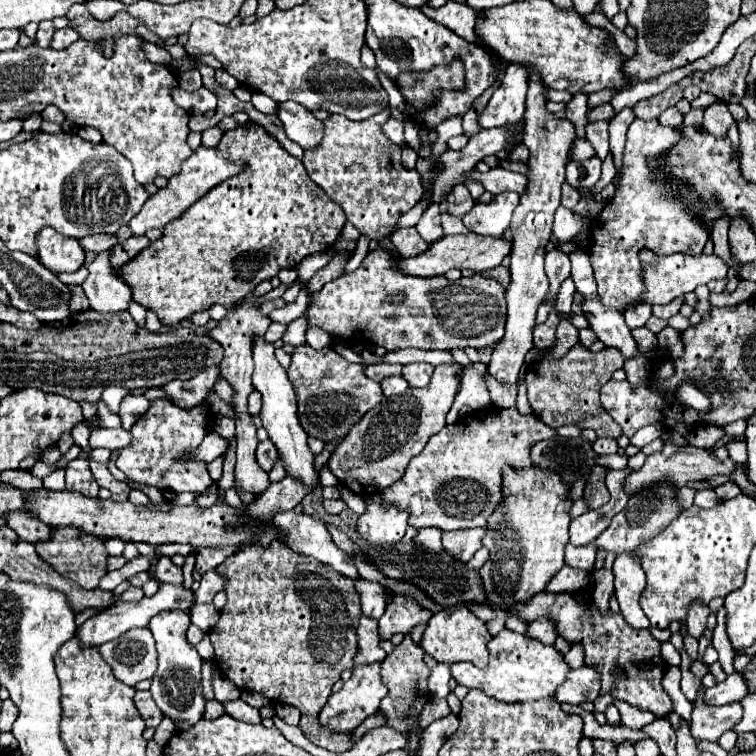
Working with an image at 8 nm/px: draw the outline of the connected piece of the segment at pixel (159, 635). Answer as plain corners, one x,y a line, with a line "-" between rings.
168,610
164,614
158,614
150,620
148,628
154,634
156,648
158,648
158,670
152,678
150,694
164,716
168,716
174,722
188,722
196,724
204,714
204,694
200,684
200,670
202,670
202,658
196,652
196,648
186,640
186,630
190,626
190,616
182,610

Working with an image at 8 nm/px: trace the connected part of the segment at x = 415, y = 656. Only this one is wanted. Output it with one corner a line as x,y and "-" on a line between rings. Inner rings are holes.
410,634
404,636
402,644
398,644
390,656
384,658
382,662
382,680
388,686
388,696
382,700
380,704
380,712
384,712
388,716
386,726
392,726
396,730
410,730
410,738
408,738
408,752
418,748
418,740
420,740
420,728
418,728
418,720
416,716
422,712
424,704
428,702
428,676
430,676
430,668
424,664
422,660
424,652
420,646
416,646
410,640

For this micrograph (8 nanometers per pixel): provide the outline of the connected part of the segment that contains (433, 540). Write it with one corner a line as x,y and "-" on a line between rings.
422,528
418,538
414,538
416,546
424,546
428,550
442,550
440,546
440,534
442,530
436,530
436,528

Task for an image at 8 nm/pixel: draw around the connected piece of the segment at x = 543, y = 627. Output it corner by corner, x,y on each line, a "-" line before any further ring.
540,618
536,622
530,622
528,630
526,630
526,636
528,638
534,638
542,644
554,644
556,640
556,628
552,626
550,618

